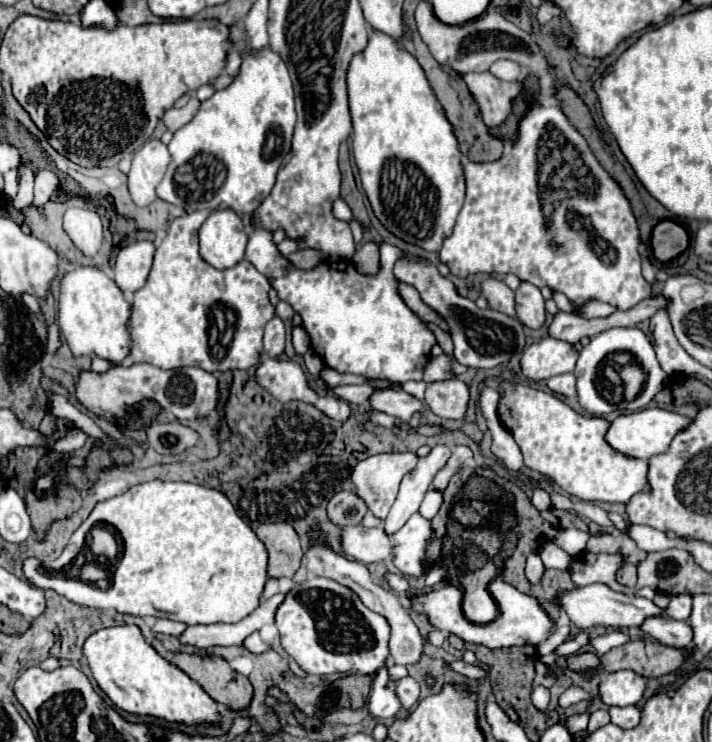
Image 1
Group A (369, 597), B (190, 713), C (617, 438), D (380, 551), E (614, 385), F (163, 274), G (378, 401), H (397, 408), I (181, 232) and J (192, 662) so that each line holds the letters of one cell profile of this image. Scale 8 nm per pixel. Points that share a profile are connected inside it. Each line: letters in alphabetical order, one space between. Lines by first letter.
A
B
C
D
E
F I
G H
J

